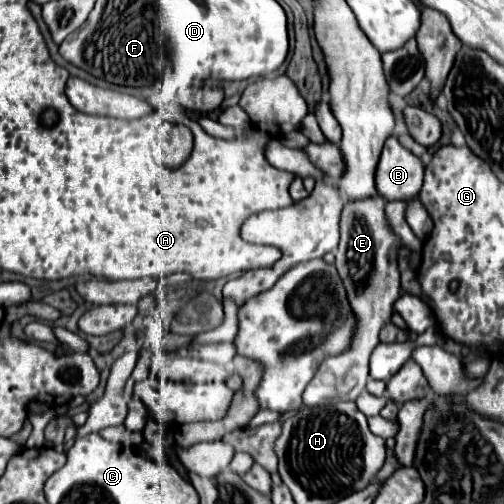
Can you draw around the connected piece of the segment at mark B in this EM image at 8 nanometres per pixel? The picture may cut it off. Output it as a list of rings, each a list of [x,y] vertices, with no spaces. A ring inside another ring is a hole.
[[[396,135],[386,139],[376,169],[376,189],[386,201],[416,199],[422,189],[424,165],[416,155],[404,149]]]

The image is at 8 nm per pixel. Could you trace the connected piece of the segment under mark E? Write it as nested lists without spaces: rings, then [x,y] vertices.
[[[378,195],[370,197],[370,201],[350,201],[350,205],[344,205],[342,209],[336,269],[344,281],[350,305],[358,317],[358,327],[350,349],[344,355],[324,359],[316,377],[308,383],[304,391],[304,405],[308,407],[322,405],[332,397],[354,401],[360,395],[368,379],[370,353],[380,343],[378,333],[382,325],[390,321],[394,301],[400,297],[402,289],[398,271],[398,251],[402,247],[402,241],[392,231],[384,213],[384,205],[386,201]]]

